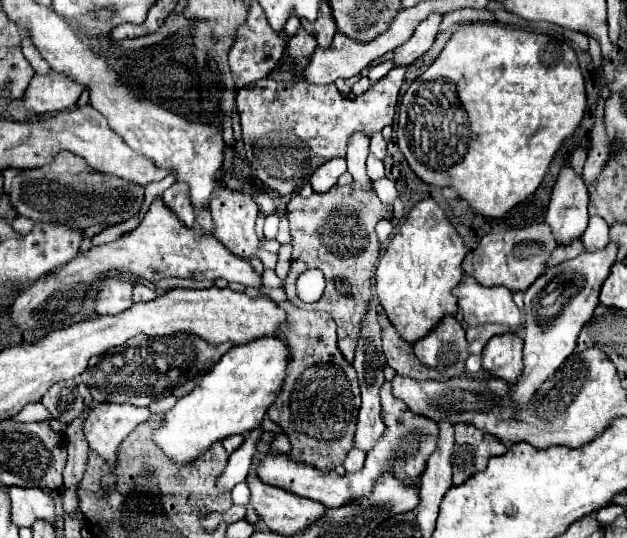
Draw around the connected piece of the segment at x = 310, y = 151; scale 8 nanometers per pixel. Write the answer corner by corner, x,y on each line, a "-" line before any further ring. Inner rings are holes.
396,66
356,98
344,98
334,84
316,86
308,84
300,76
292,88
284,90
238,90
236,102
242,122
244,150
254,174
266,188
282,196
298,192
318,166
322,166
330,158
346,156
346,142
350,134
366,132
368,136
372,136
384,126
392,124
404,74
406,66
-
274,130
278,130
280,138
276,138

